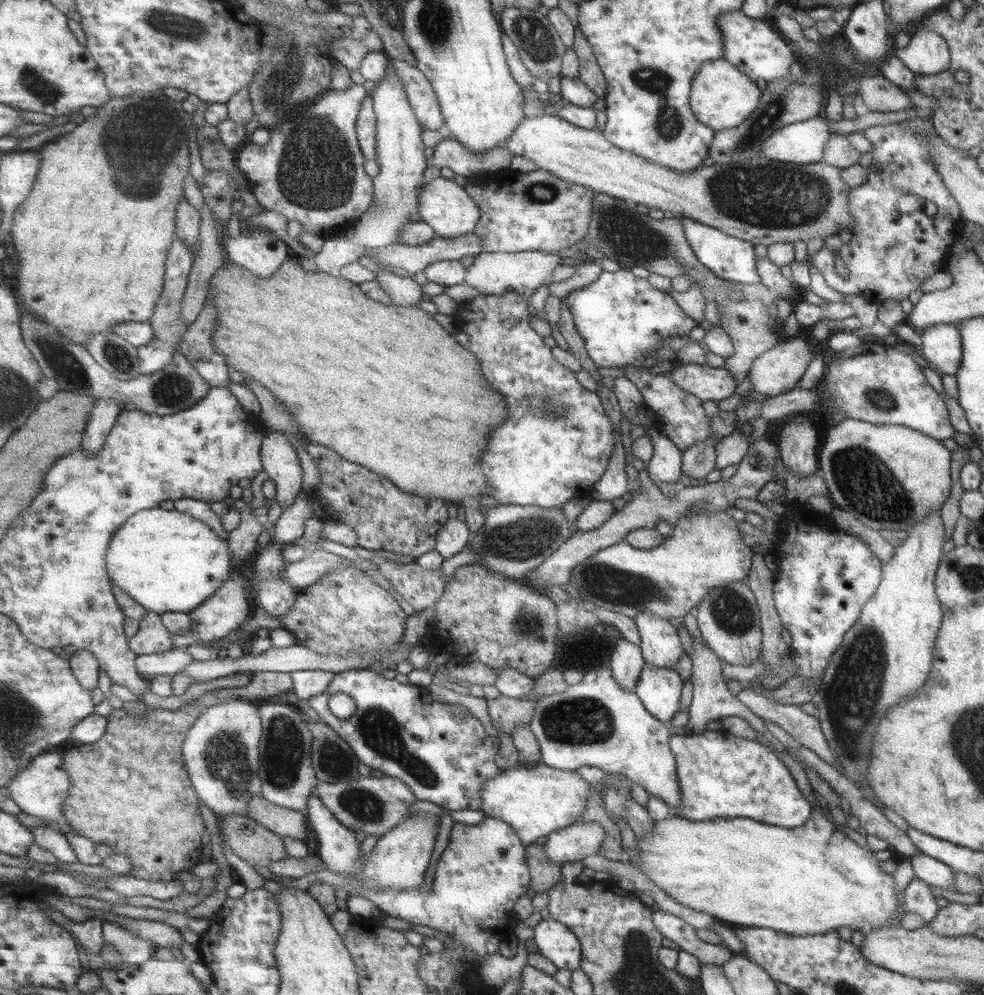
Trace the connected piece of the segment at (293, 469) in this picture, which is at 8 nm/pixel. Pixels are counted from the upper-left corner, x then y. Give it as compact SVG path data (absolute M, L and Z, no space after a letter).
M271 429L263 439L265 472L276 482L276 500L287 510L303 491L303 468L293 442L285 433Z

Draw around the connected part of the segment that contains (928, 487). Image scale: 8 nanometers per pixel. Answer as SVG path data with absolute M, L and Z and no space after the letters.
M850 418L836 423L820 441L817 452L818 473L826 484L831 501L872 530L909 531L929 513L939 511L949 496L951 452L943 447L942 441L905 426L871 424Z

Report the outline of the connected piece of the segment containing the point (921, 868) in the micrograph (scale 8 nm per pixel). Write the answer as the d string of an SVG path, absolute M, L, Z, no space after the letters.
M921 852L910 858L909 862L914 876L928 884L928 886L935 886L935 888L941 888L941 890L947 890L947 892L949 890L956 892L954 872L946 864Z

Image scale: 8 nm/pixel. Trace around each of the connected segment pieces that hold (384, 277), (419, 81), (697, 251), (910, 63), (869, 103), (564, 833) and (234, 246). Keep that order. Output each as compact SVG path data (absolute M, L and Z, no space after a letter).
M385 267L378 270L379 284L394 299L394 304L400 306L415 306L423 300L423 288L417 284L411 275L389 270Z
M393 59L395 71L405 85L407 99L411 107L415 110L417 119L431 130L440 130L443 127L443 116L439 109L439 100L433 84L427 76L416 66L411 66L409 62Z
M680 218L684 237L692 248L697 260L706 266L715 276L723 280L741 282L743 284L755 284L759 282L756 271L756 256L752 244L733 236L727 236L724 232L699 224L690 218Z
M931 31L911 35L905 48L894 49L892 54L917 77L941 73L948 69L950 54L943 36Z
M863 77L861 82L857 84L858 88L861 88L857 92L856 96L860 98L863 105L867 107L869 111L878 113L896 112L899 110L911 109L911 102L907 98L907 94L903 92L903 89L899 89L895 84L891 84L889 80L881 77Z
M596 822L571 823L565 828L550 832L543 845L551 862L563 865L575 862L598 852L606 832Z
M241 223L240 235L229 237L225 234L227 259L259 278L271 278L282 268L292 254L289 246L275 233L264 227L248 227Z

